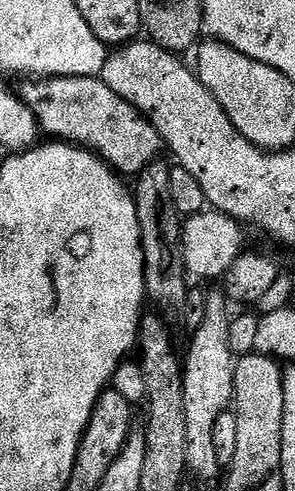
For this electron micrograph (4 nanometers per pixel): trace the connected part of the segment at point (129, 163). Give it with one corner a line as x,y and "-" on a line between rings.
46,77
29,79
26,82
19,89
19,96
34,113
42,134
50,133
53,136
50,138
58,142
72,143
96,153
106,165
121,175
141,173
152,161
162,156
163,142
159,131
155,131
152,123
138,109
131,107
127,99
115,95
115,91
111,91
111,87
107,87
107,83
103,83
100,77

